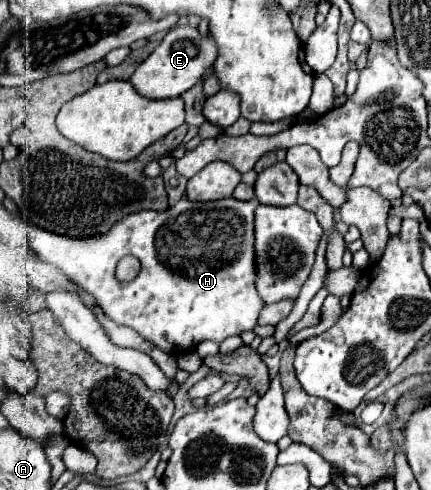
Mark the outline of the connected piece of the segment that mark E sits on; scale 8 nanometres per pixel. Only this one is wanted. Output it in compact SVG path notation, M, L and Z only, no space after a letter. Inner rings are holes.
M174 26L160 46L136 68L130 78L134 90L144 98L174 98L190 90L202 76L212 70L216 60L216 44L210 36L202 38L192 26Z

